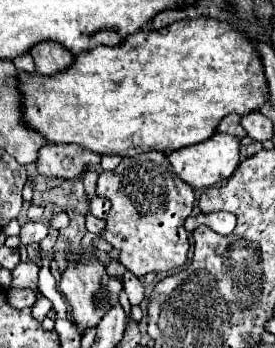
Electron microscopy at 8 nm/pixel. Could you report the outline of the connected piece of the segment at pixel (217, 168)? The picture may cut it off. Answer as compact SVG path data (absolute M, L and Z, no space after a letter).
M215 133L211 139L203 143L197 143L193 147L183 147L179 151L171 151L167 159L173 165L173 171L181 177L181 181L191 185L193 189L207 189L233 175L233 171L239 165L239 141L237 137L225 137L223 133Z

